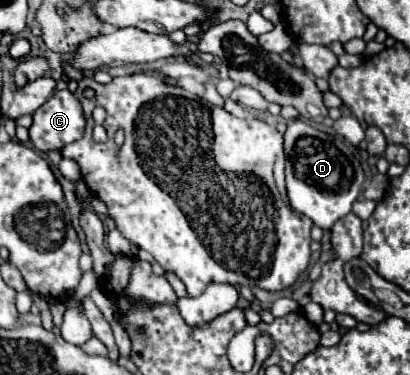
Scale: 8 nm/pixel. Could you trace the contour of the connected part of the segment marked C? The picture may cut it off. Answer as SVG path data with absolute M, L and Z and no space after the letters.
M54 91L32 115L30 141L38 151L54 151L84 135L84 113L80 101L68 91Z

